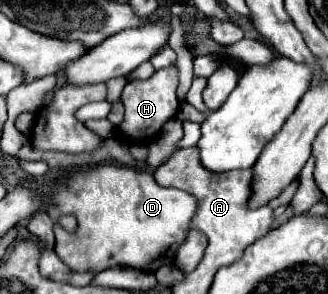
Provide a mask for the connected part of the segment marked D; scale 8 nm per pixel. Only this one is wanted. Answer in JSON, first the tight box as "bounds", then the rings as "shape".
{"bounds":[45,164,197,274],"shape":[[[95,164],[87,170],[73,172],[61,184],[55,184],[53,196],[49,204],[45,204],[47,214],[57,220],[63,214],[73,214],[77,218],[77,230],[65,232],[59,224],[55,224],[55,254],[75,272],[91,272],[99,274],[107,268],[125,266],[137,268],[145,272],[155,272],[163,264],[157,260],[165,258],[169,250],[177,252],[179,244],[189,234],[189,224],[197,212],[195,198],[189,192],[177,188],[163,188],[153,180],[151,170],[135,170],[131,166],[119,164]]]}

